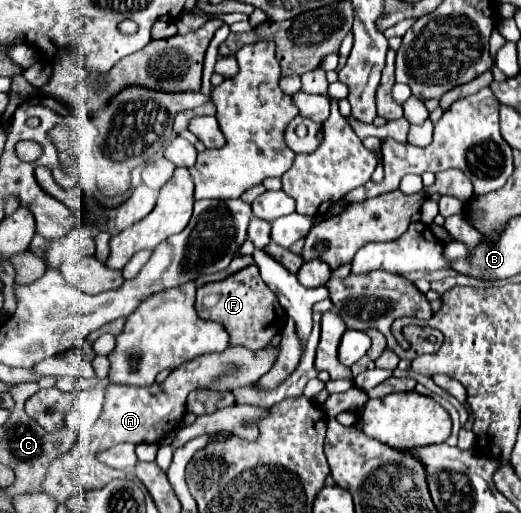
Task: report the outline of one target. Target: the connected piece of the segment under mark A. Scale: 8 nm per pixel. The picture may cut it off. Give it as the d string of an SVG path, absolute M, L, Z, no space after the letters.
M226 348L220 354L204 354L200 358L194 358L190 362L184 362L182 366L174 368L170 376L162 384L152 386L118 386L110 384L104 390L104 406L100 412L100 418L92 426L92 440L90 448L92 452L106 450L120 442L158 442L166 432L178 426L178 422L184 416L186 410L186 396L196 388L208 388L208 390L234 390L238 386L246 386L250 382L260 380L276 362L278 348L274 350L260 350L252 352L248 348Z

